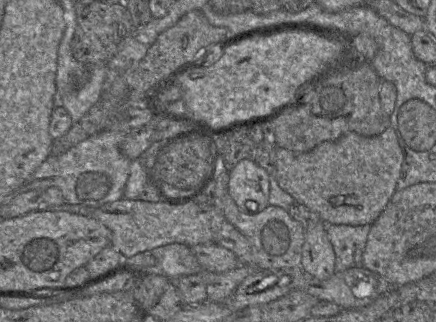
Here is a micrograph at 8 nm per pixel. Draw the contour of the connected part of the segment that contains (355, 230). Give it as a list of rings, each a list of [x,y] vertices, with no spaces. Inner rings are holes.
[[[327,225],[327,236],[333,246],[335,260],[335,274],[343,272],[354,266],[354,254],[357,250],[364,251],[371,225],[350,226],[350,225]]]

